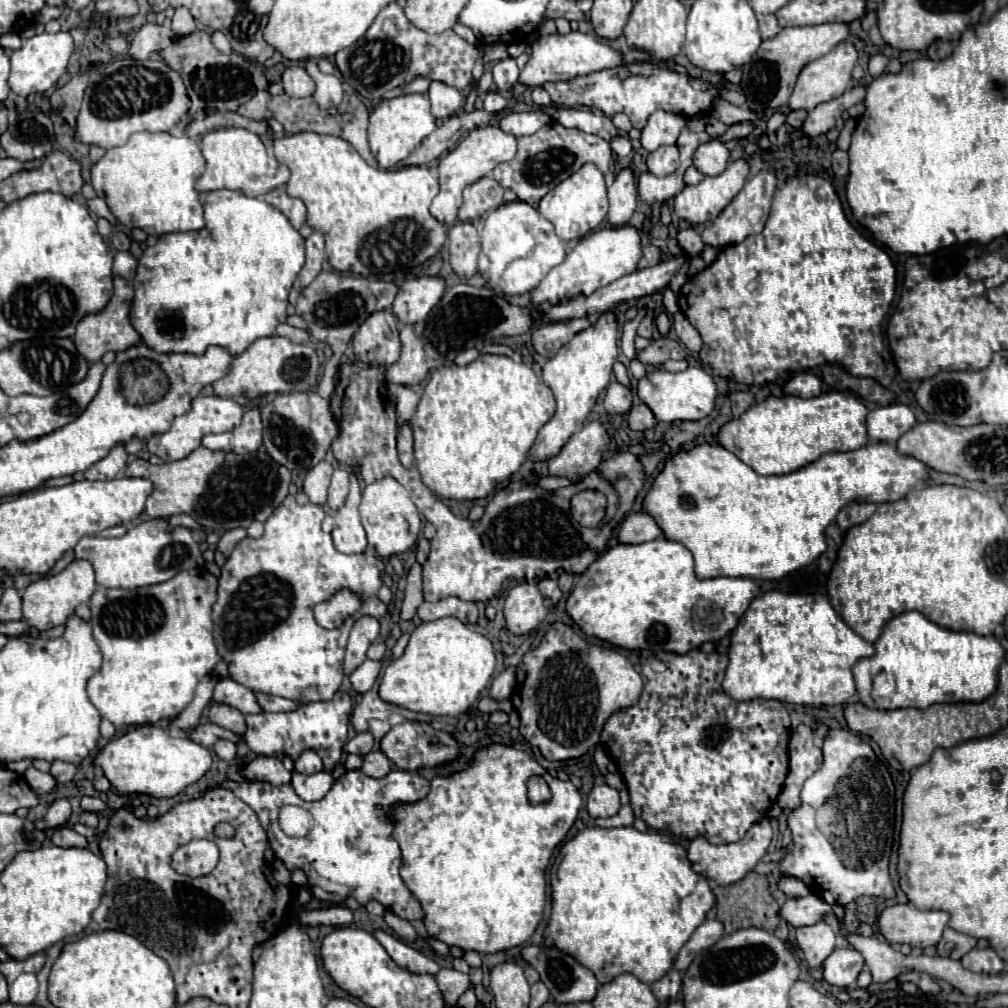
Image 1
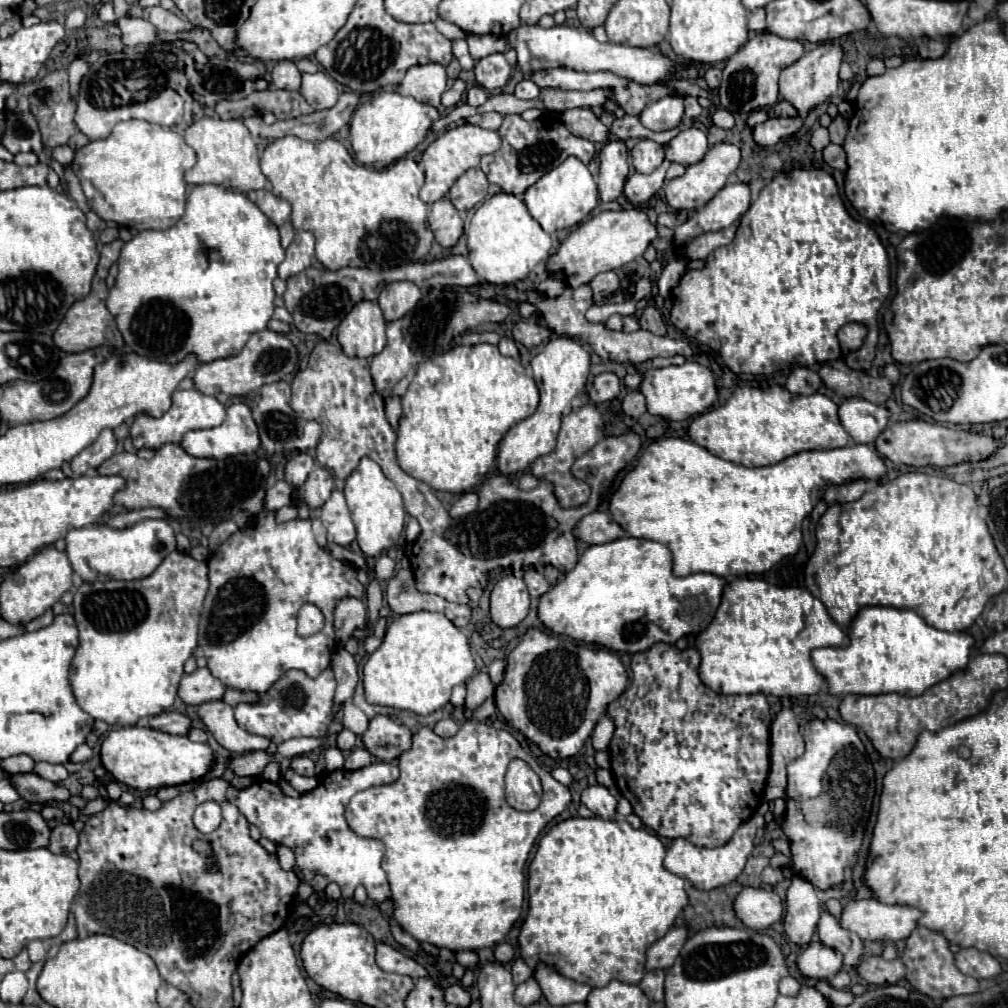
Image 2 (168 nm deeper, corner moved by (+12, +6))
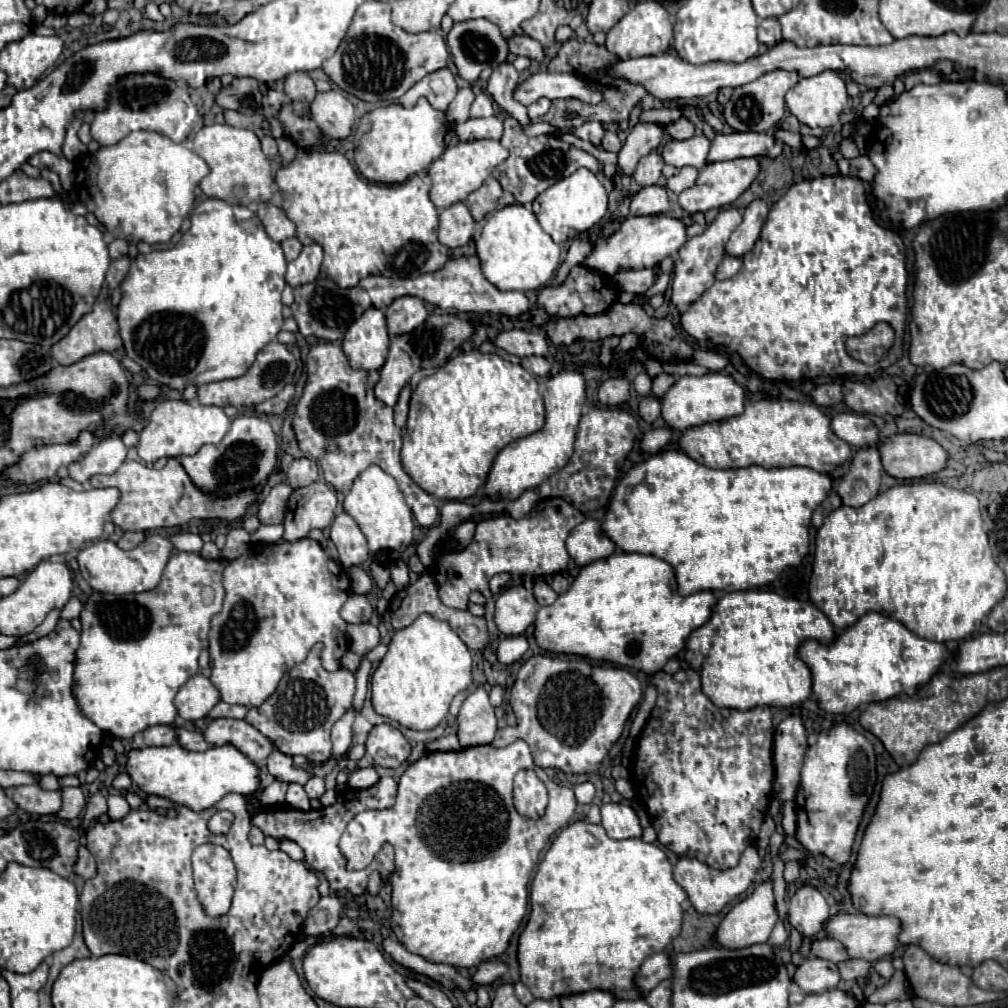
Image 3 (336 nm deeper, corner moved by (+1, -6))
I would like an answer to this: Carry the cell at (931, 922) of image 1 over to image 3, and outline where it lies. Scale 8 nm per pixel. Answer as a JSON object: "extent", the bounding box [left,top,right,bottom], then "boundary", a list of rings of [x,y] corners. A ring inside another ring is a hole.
{"extent":[826,912,902,962],"boundary":[[[858,912],[858,914],[838,914],[838,916],[832,916],[826,922],[826,930],[828,930],[830,938],[836,938],[846,946],[846,950],[852,958],[862,958],[862,960],[868,960],[868,962],[876,962],[876,960],[882,960],[882,958],[890,956],[900,946],[902,922],[898,918],[892,918],[892,916],[866,916],[862,912]]]}

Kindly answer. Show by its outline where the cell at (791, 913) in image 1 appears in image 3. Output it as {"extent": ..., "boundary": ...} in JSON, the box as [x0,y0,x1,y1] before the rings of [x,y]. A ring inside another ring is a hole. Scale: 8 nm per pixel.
{"extent":[716,884,778,948],"boundary":[[[760,884],[752,896],[738,902],[720,922],[716,940],[724,948],[744,948],[768,942],[778,922],[772,884]]]}

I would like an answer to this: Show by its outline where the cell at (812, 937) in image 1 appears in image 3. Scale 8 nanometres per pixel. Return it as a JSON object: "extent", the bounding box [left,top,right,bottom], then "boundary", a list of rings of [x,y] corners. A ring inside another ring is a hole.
{"extent":[788,886,830,938],"boundary":[[[802,886],[790,898],[788,920],[804,938],[816,938],[816,934],[824,928],[828,918],[830,918],[828,902],[816,888]]]}

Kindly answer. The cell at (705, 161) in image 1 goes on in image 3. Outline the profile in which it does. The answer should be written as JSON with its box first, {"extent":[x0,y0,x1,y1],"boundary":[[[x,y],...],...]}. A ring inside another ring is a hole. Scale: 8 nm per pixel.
{"extent":[662,136,710,168],"boundary":[[[694,136],[684,142],[670,140],[662,150],[662,158],[666,164],[672,164],[676,168],[684,166],[702,168],[706,166],[708,152],[710,152],[710,140],[706,136]]]}

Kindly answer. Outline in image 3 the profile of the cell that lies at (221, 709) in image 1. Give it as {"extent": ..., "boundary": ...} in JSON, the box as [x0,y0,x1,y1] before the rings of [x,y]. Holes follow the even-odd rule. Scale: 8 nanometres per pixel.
{"extent":[204,718,274,762],"boundary":[[[216,718],[208,724],[204,738],[212,746],[234,746],[244,752],[252,762],[266,760],[274,752],[274,744],[262,736],[246,720],[236,718]]]}

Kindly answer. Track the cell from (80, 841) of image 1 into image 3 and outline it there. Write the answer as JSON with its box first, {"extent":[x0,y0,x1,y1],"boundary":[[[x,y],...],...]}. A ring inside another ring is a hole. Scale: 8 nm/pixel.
{"extent":[74,846,96,878],"boundary":[[[86,846],[78,848],[78,858],[76,858],[76,864],[74,864],[74,872],[80,874],[82,878],[96,876],[96,862],[94,862],[94,856],[90,854],[90,850]]]}

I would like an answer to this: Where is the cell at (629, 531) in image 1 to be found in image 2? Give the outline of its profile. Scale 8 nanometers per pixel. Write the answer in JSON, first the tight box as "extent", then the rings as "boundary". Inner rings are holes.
{"extent":[573,510,625,544],"boundary":[[[599,510],[583,516],[573,528],[573,536],[585,544],[605,544],[621,538],[623,534],[625,530],[607,512]]]}

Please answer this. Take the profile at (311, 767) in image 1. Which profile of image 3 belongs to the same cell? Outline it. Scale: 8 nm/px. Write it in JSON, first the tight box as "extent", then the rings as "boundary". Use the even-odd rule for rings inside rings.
{"extent":[306,776,324,798],"boundary":[[[312,776],[308,782],[306,782],[306,794],[310,796],[310,798],[320,798],[322,794],[324,794],[324,778],[320,778],[320,776]]]}

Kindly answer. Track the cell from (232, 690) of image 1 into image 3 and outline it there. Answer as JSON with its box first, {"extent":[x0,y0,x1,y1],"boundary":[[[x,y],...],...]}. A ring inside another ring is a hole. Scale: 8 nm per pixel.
{"extent":[174,674,220,720],"boundary":[[[202,674],[192,676],[176,694],[174,704],[178,714],[186,720],[206,718],[208,712],[220,702],[218,688]]]}

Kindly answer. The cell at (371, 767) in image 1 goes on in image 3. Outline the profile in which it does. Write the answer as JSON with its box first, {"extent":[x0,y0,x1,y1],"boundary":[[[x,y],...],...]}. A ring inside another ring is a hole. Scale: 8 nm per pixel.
{"extent":[348,766,378,788],"boundary":[[[368,766],[368,768],[356,768],[352,774],[350,774],[350,778],[348,778],[348,786],[352,786],[352,788],[370,788],[370,786],[374,786],[376,782],[378,782],[378,772],[372,768],[372,766]]]}

